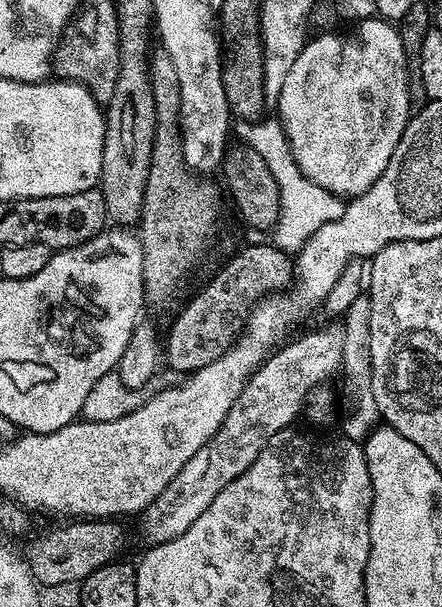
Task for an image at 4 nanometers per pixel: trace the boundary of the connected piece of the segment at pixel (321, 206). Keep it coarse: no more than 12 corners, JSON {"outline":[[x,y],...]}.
{"outline":[[256,126],[250,145],[278,182],[271,241],[299,252],[342,199],[298,168],[284,127]]}

